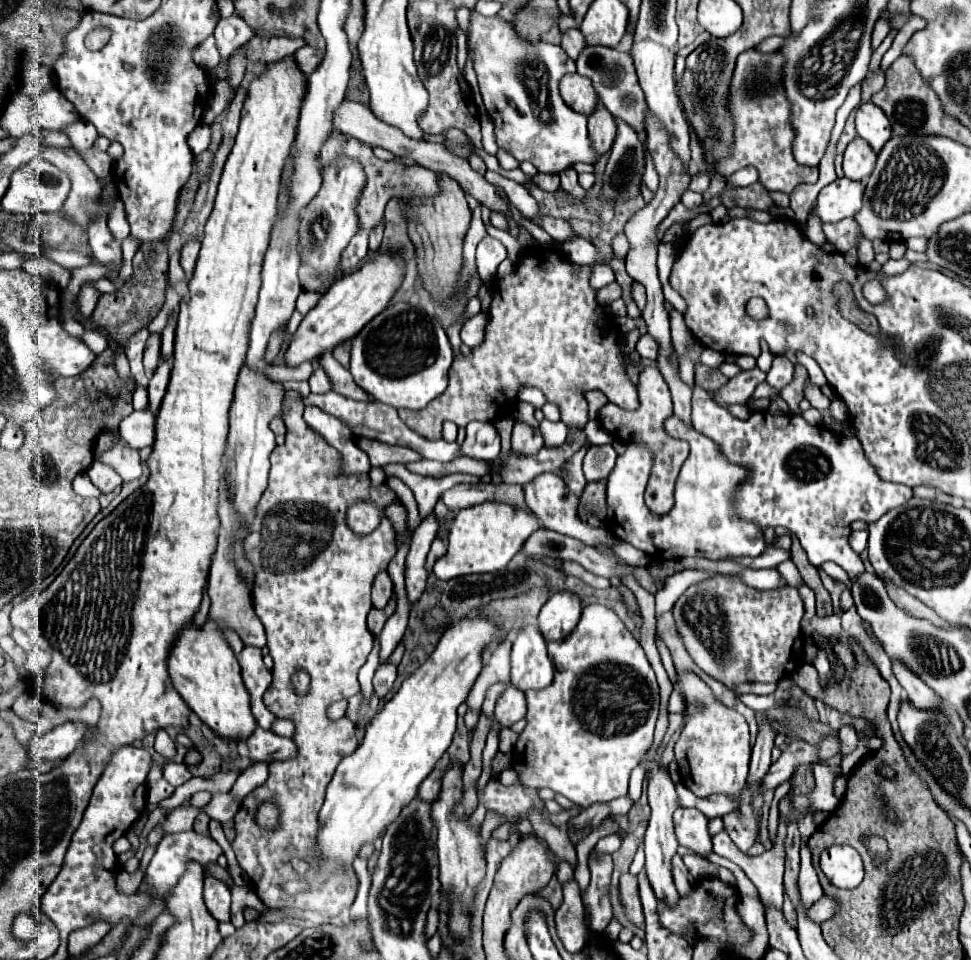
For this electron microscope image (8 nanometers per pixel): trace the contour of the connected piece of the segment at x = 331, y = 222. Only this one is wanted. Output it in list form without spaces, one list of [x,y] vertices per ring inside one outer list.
[[[342,157],[342,161],[334,161],[334,165],[328,165],[324,169],[322,189],[306,207],[300,223],[302,261],[314,265],[314,269],[334,269],[342,249],[348,245],[348,241],[354,237],[358,229],[358,217],[354,213],[354,205],[362,185],[364,185],[364,173],[356,161]]]

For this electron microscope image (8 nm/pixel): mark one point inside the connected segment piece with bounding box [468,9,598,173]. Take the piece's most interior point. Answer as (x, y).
(518, 79)

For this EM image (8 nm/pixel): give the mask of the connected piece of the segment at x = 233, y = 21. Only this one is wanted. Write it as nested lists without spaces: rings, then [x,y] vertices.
[[[230,15],[226,19],[220,19],[216,25],[216,31],[214,31],[214,37],[216,37],[220,53],[222,53],[220,65],[232,55],[234,49],[244,45],[252,35],[254,35],[254,31],[248,27],[248,23],[242,17]]]

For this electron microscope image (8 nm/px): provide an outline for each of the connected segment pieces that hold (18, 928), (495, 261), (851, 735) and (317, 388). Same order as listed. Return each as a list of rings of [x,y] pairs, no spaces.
[[[20,913],[20,915],[14,919],[12,935],[18,935],[20,939],[30,935],[30,939],[34,939],[34,937],[38,935],[38,923],[36,923],[36,919],[34,919],[30,913]]]
[[[486,235],[486,237],[480,241],[478,251],[476,251],[478,275],[480,275],[480,279],[482,279],[486,285],[496,279],[496,269],[498,269],[498,265],[500,265],[504,259],[506,259],[506,249],[504,249],[504,245],[502,245],[498,239]]]
[[[852,727],[840,729],[838,735],[840,735],[840,745],[842,745],[842,757],[846,757],[846,755],[850,755],[850,751],[856,749],[856,745],[858,745],[858,735],[856,735],[856,731],[854,731]]]
[[[316,367],[316,371],[308,379],[308,383],[310,383],[310,389],[314,393],[328,393],[328,391],[332,391],[332,381],[330,381],[328,373],[322,367]]]

